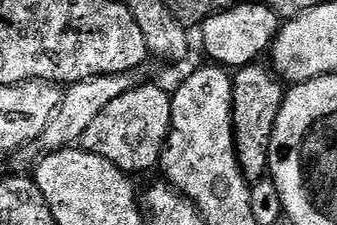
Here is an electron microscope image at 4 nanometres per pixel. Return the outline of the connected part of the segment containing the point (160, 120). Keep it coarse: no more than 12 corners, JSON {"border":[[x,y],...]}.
{"border":[[153,81],[103,105],[80,150],[126,173],[154,170],[172,94]]}

